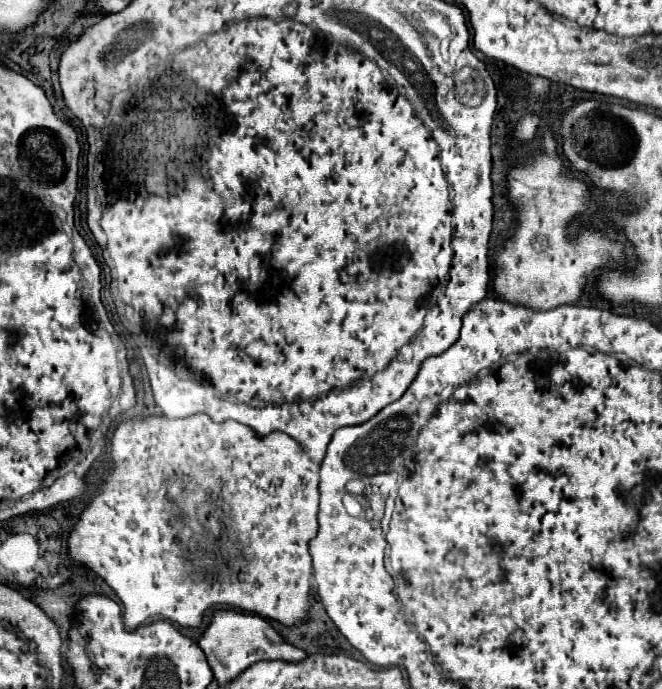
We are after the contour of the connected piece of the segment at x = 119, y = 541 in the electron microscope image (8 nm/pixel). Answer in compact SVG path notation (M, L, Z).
M203 412L191 414L187 418L177 418L177 420L169 420L165 416L145 416L145 418L121 420L115 426L109 456L111 456L111 464L103 472L103 482L97 494L93 496L93 500L79 514L79 520L75 522L75 526L71 528L67 548L69 548L69 558L75 564L81 564L83 568L91 570L113 588L113 592L123 604L123 620L125 620L127 630L133 630L155 618L163 618L181 628L199 628L203 622L203 614L207 610L211 608L217 610L217 608L227 608L227 606L231 606L233 610L251 612L269 620L277 620L279 624L287 628L293 628L295 624L303 624L311 620L309 596L313 592L313 586L311 586L313 568L309 542L315 538L318 530L319 464L315 464L313 460L307 460L297 440L291 440L291 436L283 432L271 432L267 436L259 436L255 430L239 422L231 422L231 420L217 424Z

